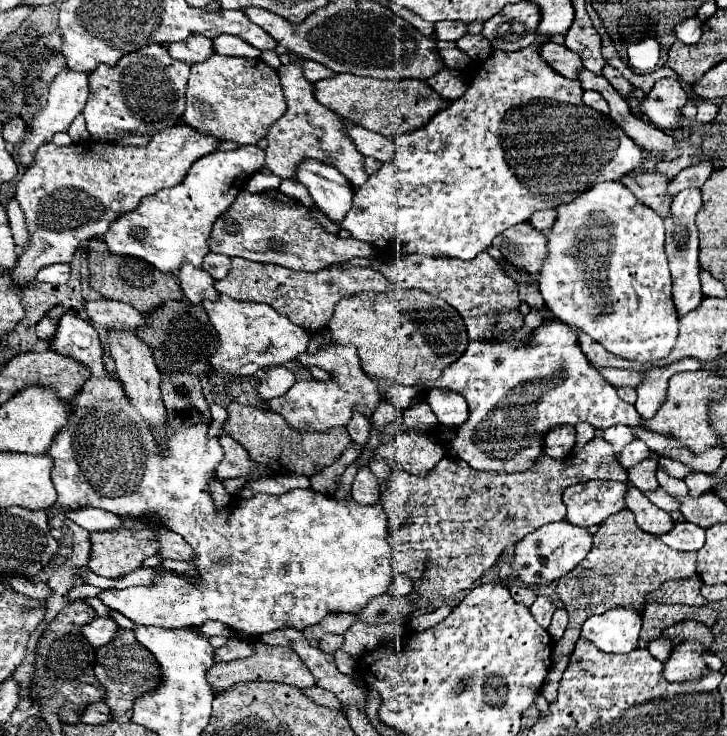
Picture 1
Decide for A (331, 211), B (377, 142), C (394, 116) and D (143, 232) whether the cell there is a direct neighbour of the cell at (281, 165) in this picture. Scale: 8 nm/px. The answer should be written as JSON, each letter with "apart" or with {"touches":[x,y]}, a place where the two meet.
{"A":{"touches":[328,164]},"B":{"touches":[351,140]},"C":{"touches":[325,105]},"D":{"touches":[265,157]}}

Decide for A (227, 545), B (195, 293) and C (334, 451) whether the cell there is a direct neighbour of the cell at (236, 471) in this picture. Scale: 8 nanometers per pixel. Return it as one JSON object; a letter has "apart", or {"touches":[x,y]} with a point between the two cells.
{"A":{"touches":[222,452]},"B":"apart","C":{"touches":[249,455]}}

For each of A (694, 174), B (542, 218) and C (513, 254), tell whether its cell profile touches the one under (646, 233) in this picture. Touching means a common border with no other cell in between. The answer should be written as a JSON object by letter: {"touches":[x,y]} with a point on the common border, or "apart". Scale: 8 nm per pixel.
{"A":"apart","B":{"touches":[555,220]},"C":{"touches":[546,257]}}

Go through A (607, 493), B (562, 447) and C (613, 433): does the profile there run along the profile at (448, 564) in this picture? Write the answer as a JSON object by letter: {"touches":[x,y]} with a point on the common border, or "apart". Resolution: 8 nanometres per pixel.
{"A":{"touches":[586,481]},"B":{"touches":[554,457]},"C":{"touches":[610,442]}}

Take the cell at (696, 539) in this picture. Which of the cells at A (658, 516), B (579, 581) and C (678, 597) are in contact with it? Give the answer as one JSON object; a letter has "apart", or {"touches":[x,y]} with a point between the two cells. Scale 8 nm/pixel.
{"A":{"touches":[667,531]},"B":{"touches":[674,548]},"C":"apart"}

